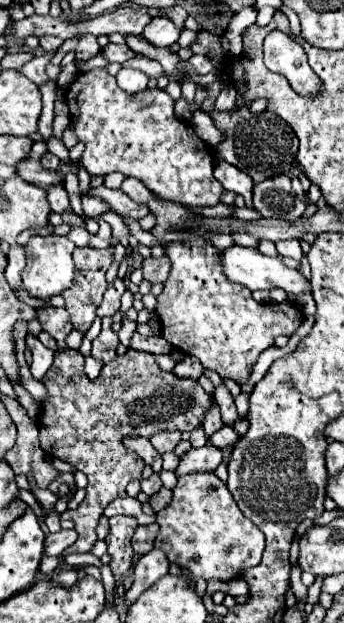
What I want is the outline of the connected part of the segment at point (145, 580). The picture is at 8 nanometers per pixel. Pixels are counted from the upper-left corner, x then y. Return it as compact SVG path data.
M152 549L146 555L142 555L134 567L134 585L132 589L126 593L126 607L132 605L132 601L136 601L136 597L148 589L152 583L156 583L160 577L164 577L168 573L168 559L164 557L164 553L160 553L160 549Z

